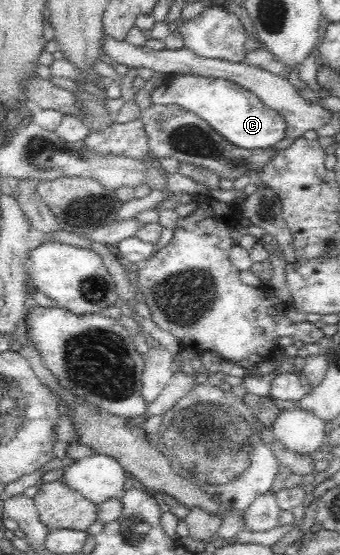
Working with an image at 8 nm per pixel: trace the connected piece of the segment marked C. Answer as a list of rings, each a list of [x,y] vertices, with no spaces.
[[[192,73],[172,75],[151,95],[152,103],[193,111],[207,121],[219,135],[243,149],[273,147],[287,137],[285,118],[265,105],[254,93],[224,77],[203,77]]]

